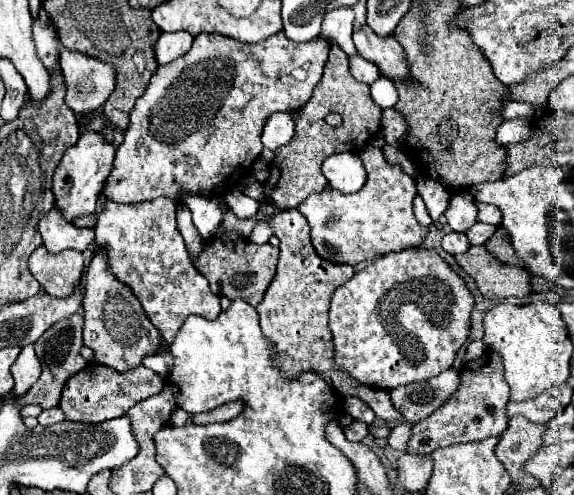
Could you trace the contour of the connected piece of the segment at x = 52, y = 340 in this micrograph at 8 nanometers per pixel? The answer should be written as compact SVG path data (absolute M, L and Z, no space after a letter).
M76 313L76 315L70 315L70 317L54 323L50 329L44 331L44 335L34 343L36 355L38 355L38 359L42 363L42 375L34 383L34 387L26 395L22 395L18 399L18 403L24 403L24 405L36 403L42 409L50 409L50 407L56 407L60 403L60 393L62 393L64 383L72 375L76 375L78 371L82 371L86 367L86 359L80 355L80 349L84 347L82 329L84 329L84 317Z

